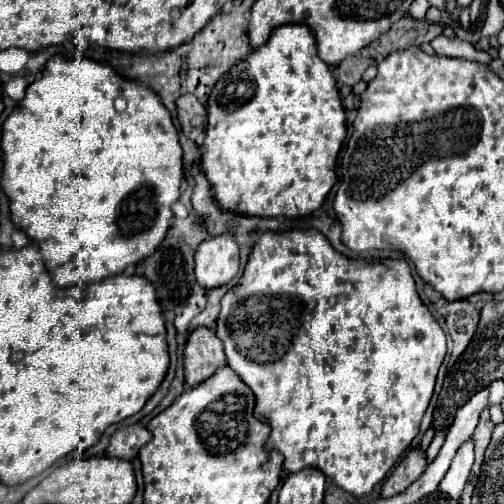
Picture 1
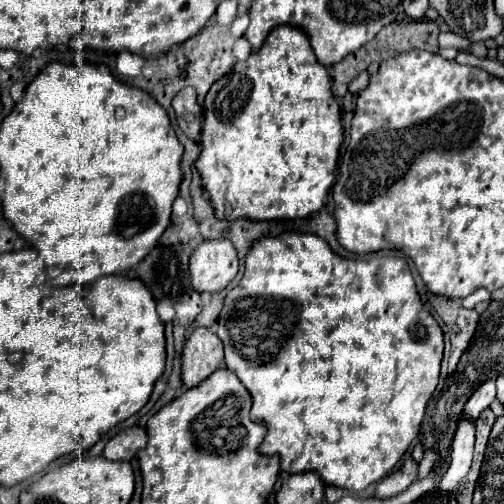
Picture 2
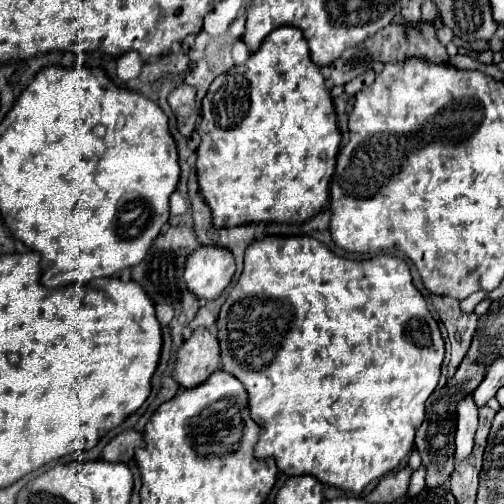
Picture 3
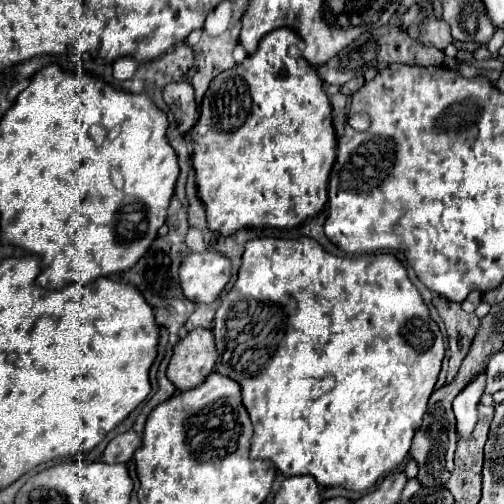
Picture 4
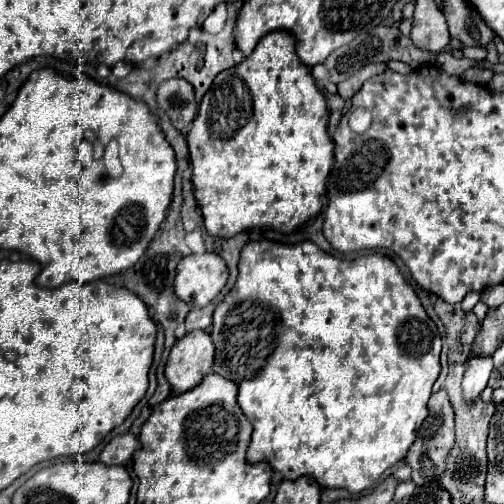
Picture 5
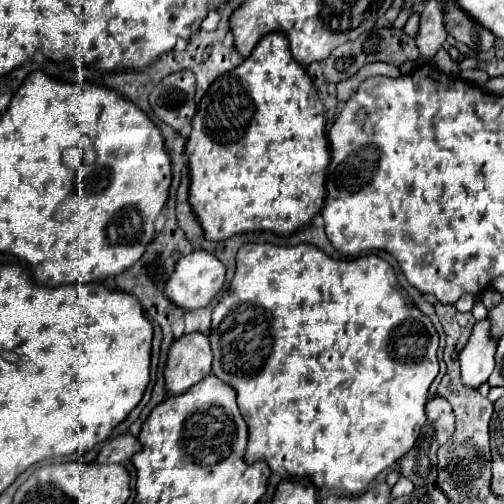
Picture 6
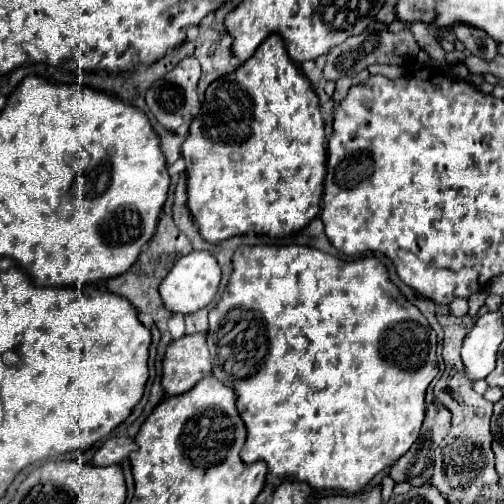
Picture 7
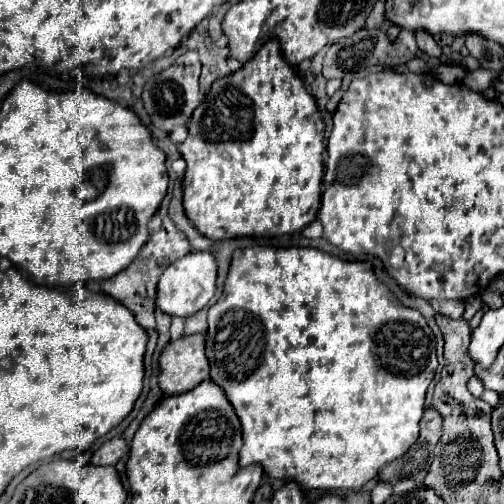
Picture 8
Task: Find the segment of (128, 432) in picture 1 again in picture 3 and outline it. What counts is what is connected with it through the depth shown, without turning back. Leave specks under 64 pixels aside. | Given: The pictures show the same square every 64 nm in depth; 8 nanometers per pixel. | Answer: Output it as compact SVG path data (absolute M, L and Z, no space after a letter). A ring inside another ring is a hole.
M126 430L112 438L102 452L102 458L106 462L130 462L134 458L134 450L144 446L144 438L136 430Z

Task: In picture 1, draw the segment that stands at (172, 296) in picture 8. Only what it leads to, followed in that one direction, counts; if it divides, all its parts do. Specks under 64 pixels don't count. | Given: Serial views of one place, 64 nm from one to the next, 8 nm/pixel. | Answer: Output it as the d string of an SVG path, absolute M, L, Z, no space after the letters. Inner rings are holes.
M230 232L206 238L194 254L196 282L214 290L228 284L238 274L238 244Z

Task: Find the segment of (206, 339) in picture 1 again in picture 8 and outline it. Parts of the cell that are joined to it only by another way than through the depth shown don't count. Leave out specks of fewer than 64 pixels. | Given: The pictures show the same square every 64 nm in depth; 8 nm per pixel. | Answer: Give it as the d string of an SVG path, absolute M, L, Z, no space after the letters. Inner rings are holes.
M192 334L172 340L160 354L158 386L166 396L196 388L208 378L208 360L204 354L204 336Z

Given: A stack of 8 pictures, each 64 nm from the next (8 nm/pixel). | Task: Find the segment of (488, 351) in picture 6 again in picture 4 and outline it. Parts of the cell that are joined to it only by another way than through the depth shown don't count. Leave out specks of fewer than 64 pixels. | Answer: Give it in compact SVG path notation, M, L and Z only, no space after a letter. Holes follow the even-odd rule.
M486 372L474 376L454 398L454 414L458 420L458 432L462 436L470 436L472 428L476 426L476 406L486 386Z

